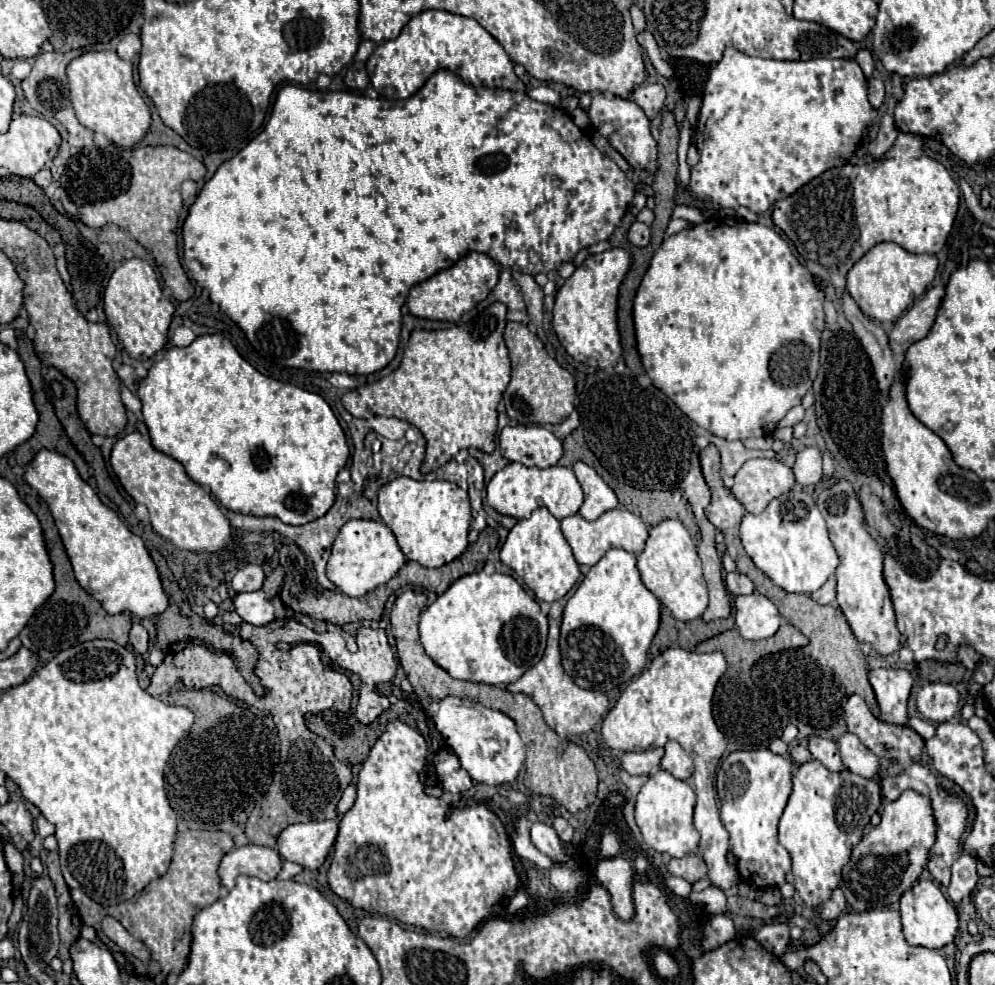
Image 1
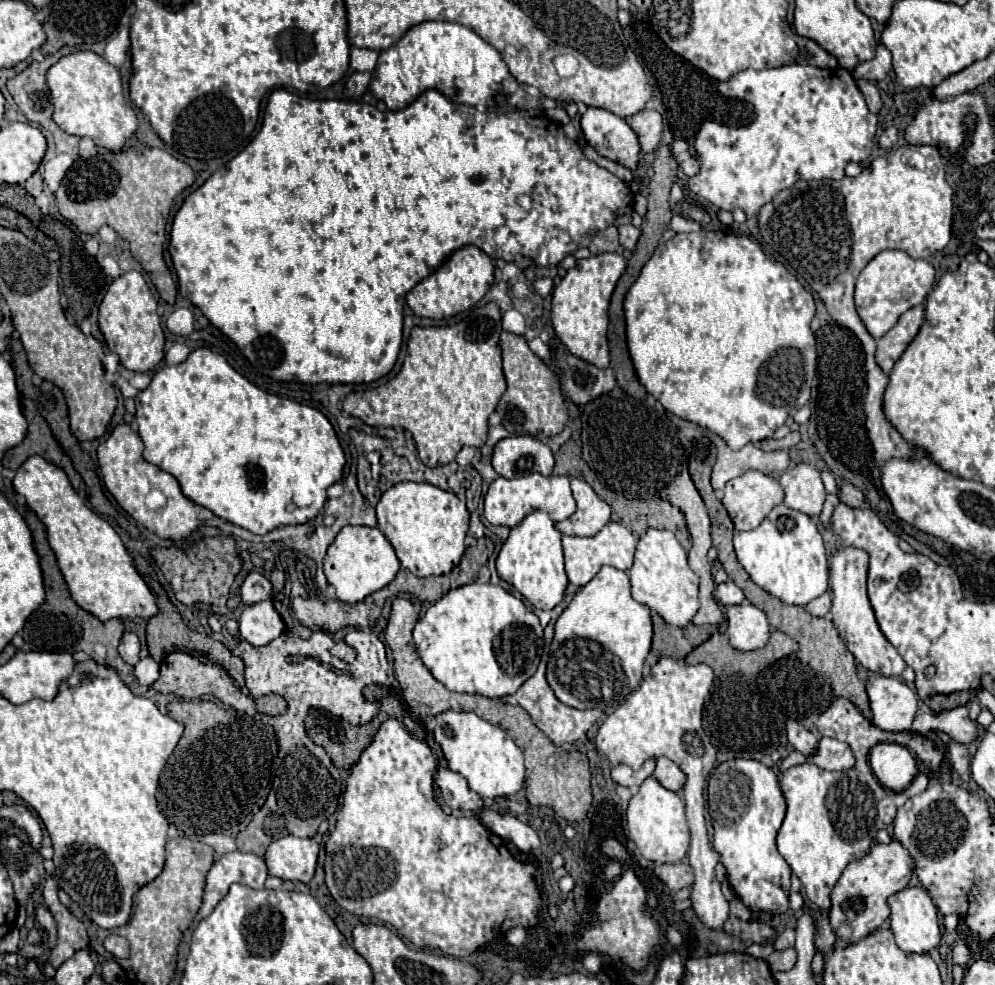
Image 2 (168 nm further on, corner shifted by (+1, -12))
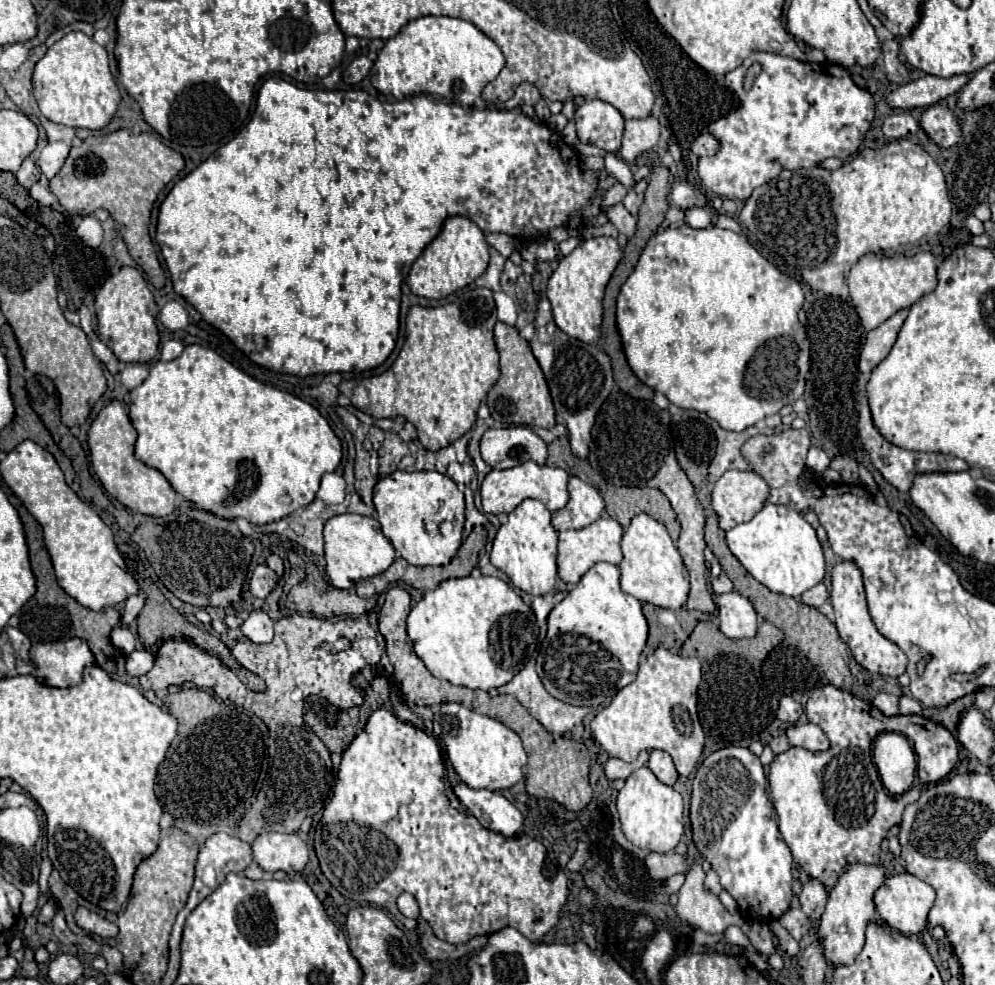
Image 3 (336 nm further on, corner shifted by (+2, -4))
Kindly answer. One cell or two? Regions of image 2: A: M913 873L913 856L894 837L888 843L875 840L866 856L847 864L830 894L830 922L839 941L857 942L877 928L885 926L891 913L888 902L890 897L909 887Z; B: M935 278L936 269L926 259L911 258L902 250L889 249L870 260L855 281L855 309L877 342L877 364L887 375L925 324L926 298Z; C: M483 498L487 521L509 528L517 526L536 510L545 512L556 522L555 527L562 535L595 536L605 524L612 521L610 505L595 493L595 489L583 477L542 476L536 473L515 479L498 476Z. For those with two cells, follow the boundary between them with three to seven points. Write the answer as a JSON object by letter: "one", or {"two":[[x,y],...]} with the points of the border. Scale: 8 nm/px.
{"A":"one","B":{"two":[[925,303],[918,303],[910,307],[881,337],[875,340]]},"C":{"two":[[570,477],[569,484],[576,509],[569,517],[556,523]]}}

